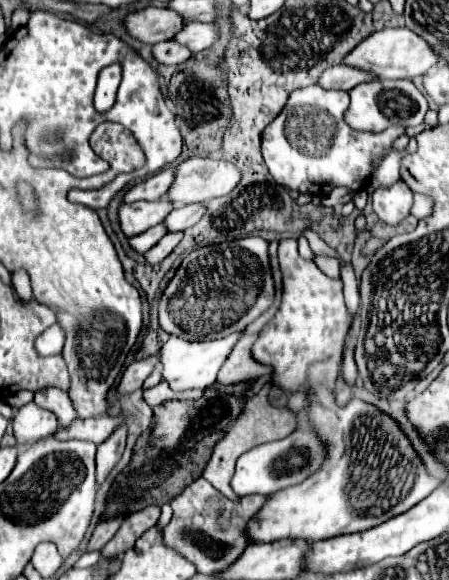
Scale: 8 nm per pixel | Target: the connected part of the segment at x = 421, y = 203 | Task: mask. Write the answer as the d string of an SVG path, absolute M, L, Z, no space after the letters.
M415 194L411 215L417 217L417 219L425 219L431 213L433 213L433 199L427 197L427 195Z

